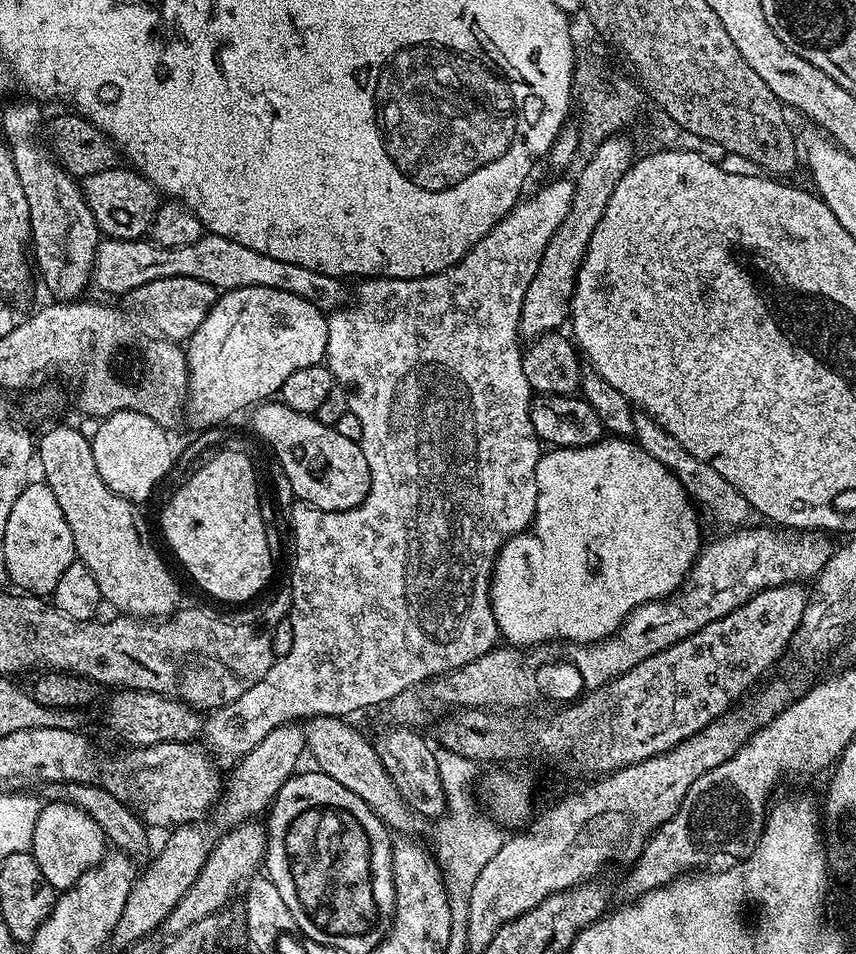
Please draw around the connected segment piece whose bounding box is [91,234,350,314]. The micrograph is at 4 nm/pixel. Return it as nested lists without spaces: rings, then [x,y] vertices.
[[[211,234],[201,236],[198,242],[190,242],[190,246],[173,248],[163,248],[161,244],[148,238],[101,239],[94,254],[91,283],[97,284],[104,292],[113,292],[114,295],[120,296],[123,292],[124,295],[130,294],[146,282],[175,276],[198,278],[218,290],[246,286],[266,286],[274,290],[286,290],[286,294],[298,294],[298,298],[318,306],[325,314],[343,307],[350,298],[350,292],[348,296],[347,290],[344,289],[345,281],[339,276],[318,274],[314,270],[306,270],[306,266],[294,266],[294,262],[278,262],[278,258],[258,254],[258,250],[250,250],[250,246],[242,246],[238,242],[230,242],[230,238]]]

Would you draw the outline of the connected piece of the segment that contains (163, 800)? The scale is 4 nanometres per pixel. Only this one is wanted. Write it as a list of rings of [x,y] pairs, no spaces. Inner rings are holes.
[[[166,742],[145,748],[132,748],[125,756],[112,756],[101,762],[99,783],[129,806],[135,806],[137,809],[156,808],[156,824],[160,828],[167,829],[169,826],[203,821],[203,816],[207,812],[209,815],[210,809],[222,795],[222,772],[220,776],[219,770],[212,765],[213,757],[198,745],[196,742]]]

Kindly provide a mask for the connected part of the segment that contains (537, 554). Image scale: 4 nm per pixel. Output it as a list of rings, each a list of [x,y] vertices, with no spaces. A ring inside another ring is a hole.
[[[602,438],[596,444],[587,444],[584,448],[552,448],[545,451],[536,467],[536,515],[530,528],[530,532],[536,535],[536,549],[532,552],[532,540],[528,534],[511,536],[497,552],[492,566],[490,595],[496,626],[501,637],[512,646],[535,646],[545,643],[549,638],[555,638],[560,642],[587,642],[604,638],[615,631],[629,612],[640,604],[671,596],[682,584],[702,549],[700,524],[696,521],[696,516],[698,517],[697,509],[676,475],[666,466],[662,466],[658,458],[646,454],[646,450],[642,450],[639,444],[631,439]]]

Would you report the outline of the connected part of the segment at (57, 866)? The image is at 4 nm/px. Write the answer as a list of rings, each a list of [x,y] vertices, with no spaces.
[[[48,802],[43,805],[45,808],[35,813],[36,825],[33,828],[31,846],[32,857],[38,862],[42,874],[46,874],[46,882],[57,890],[63,890],[74,886],[86,870],[93,868],[99,860],[106,855],[106,841],[104,832],[86,814],[86,810],[78,810],[73,804],[57,804]]]

